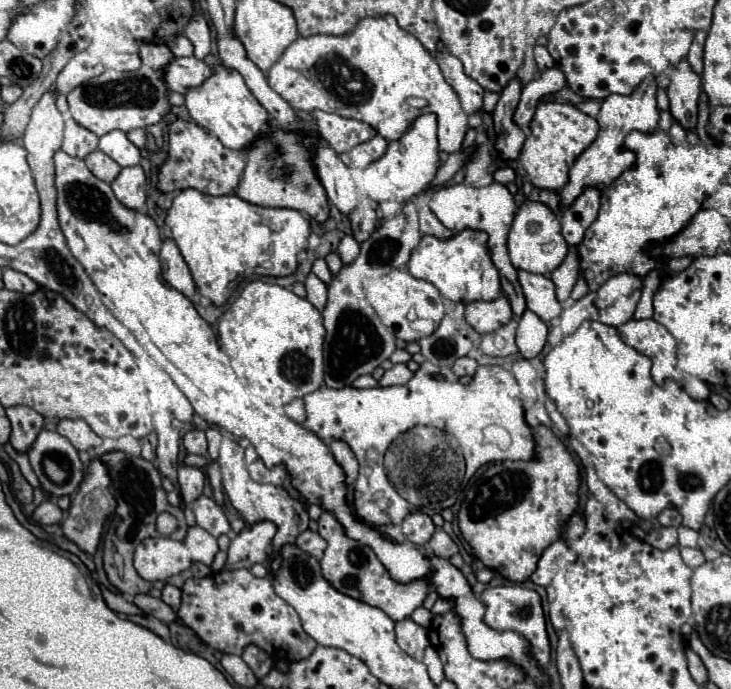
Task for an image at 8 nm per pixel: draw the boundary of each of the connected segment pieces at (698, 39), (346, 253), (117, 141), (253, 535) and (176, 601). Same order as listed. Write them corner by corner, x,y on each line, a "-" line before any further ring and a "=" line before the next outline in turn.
698,30
696,36
694,36
694,42
690,46
690,52
688,52
688,62
692,66
692,70
696,74
702,74
702,54
704,54
704,42
706,42
706,32
704,30
=
344,235
340,246
338,246
338,254
340,254
340,260
342,264
352,264
360,252
360,244
354,240
351,235
=
112,130
100,138
98,148
106,152
112,160
116,160
120,166
136,166
140,164
140,148
134,146
128,138
126,132
122,130
=
262,520
244,528
228,548
228,562
226,570
236,568
252,568
256,562
266,562
266,550
276,534
276,524
270,520
=
164,586
164,590
162,590
162,600
168,604
168,606
172,606
174,610
180,606
180,600
182,600
182,592
176,588
176,586

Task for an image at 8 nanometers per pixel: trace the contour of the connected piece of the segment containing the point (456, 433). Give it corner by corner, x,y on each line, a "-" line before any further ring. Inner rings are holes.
424,362
414,376
402,386
376,386
376,388
340,388
332,390
320,386
316,392
310,392
304,398
306,404
306,422
304,428
312,430
324,444
332,440
344,440
358,464
360,474
354,484
354,510
364,520
372,520
380,526
402,524
404,516
412,506
390,486
384,472
384,452
390,442
400,434
418,424
436,426
450,432
464,454
466,460
466,478
470,478
484,462
494,460
532,460
534,440
532,430
524,420
524,406
518,394
518,382
510,370
502,366
478,366
470,384
460,384
458,376
450,368
436,368
-
434,374
442,374
442,380
436,380
-
490,424
506,428
512,436
512,446
508,450
488,450
482,448
482,430

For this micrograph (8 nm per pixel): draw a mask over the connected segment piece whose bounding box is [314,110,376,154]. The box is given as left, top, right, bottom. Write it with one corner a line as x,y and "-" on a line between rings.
320,110
314,112
314,118
316,132
324,136
324,140
328,140
338,154
348,152
356,144
362,144
376,136
376,130
370,124
354,118
342,118
338,114
328,114

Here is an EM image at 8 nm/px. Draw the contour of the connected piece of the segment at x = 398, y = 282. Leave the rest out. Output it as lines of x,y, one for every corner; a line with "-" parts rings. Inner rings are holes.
392,270
376,280
364,282
364,292
382,324
404,342
416,342
429,336
444,316
444,304
438,290
430,282
410,276
406,270

